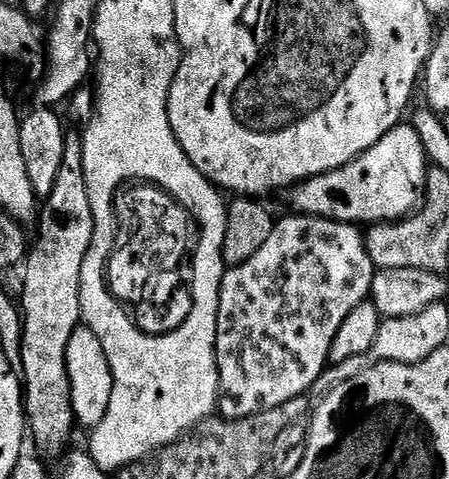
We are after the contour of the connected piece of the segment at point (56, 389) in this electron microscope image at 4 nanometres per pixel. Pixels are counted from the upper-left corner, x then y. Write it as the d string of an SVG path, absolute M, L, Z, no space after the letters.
M67 131L64 142L64 158L60 161L60 171L56 174L56 186L52 186L52 194L44 197L44 203L36 217L37 224L38 241L35 244L33 241L24 261L26 277L22 280L22 300L20 296L22 314L20 376L24 381L24 407L28 432L32 440L34 436L34 444L39 448L37 451L61 457L67 451L66 443L69 442L74 428L76 429L74 411L72 410L72 394L68 382L66 351L68 350L68 338L72 338L72 330L76 330L82 324L80 270L84 264L87 250L91 248L94 234L94 216L88 202L88 184L84 182L84 146L82 145L81 131Z

